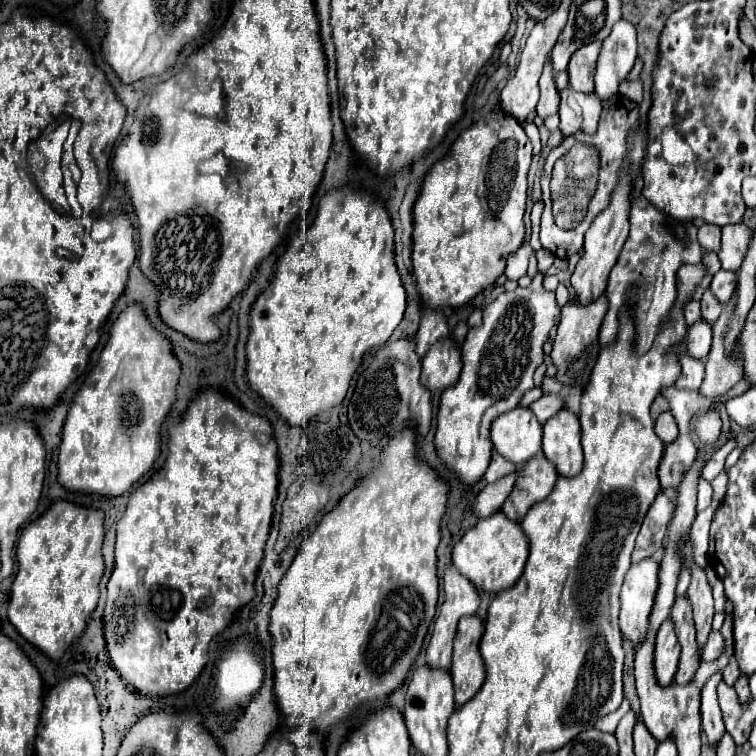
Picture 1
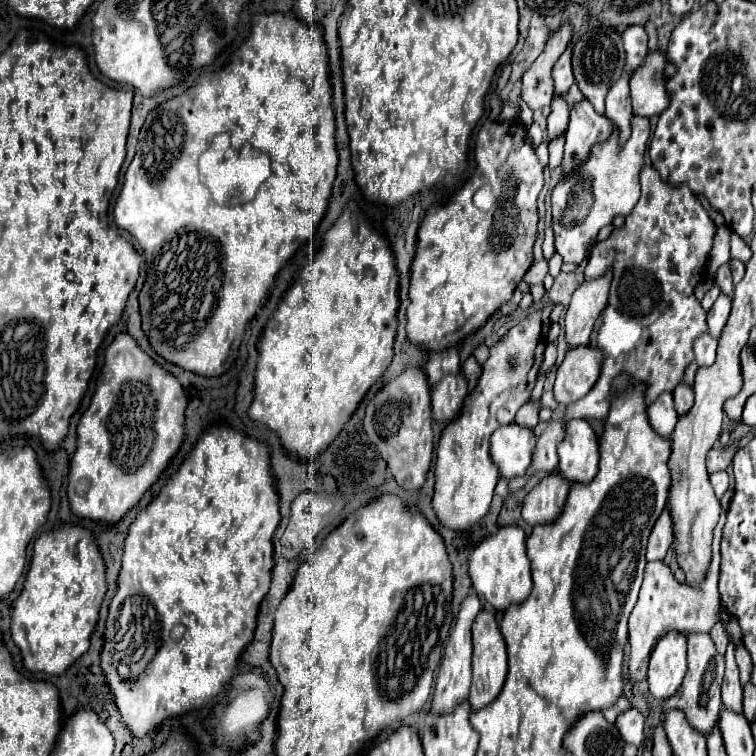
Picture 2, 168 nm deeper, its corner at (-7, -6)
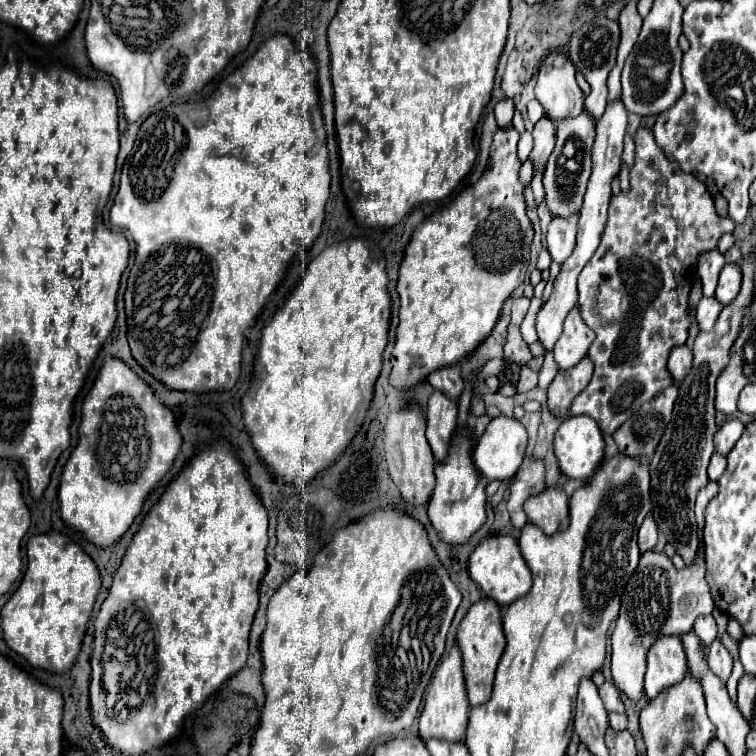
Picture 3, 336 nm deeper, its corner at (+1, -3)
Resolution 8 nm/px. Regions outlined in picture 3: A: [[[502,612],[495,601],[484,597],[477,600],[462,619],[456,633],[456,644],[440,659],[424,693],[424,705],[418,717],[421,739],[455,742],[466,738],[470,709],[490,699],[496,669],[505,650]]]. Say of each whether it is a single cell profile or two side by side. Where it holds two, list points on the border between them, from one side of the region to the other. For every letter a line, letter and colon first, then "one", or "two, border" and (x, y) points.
A: two, border (457, 644), (462, 659), (462, 673), (468, 704), (471, 708)

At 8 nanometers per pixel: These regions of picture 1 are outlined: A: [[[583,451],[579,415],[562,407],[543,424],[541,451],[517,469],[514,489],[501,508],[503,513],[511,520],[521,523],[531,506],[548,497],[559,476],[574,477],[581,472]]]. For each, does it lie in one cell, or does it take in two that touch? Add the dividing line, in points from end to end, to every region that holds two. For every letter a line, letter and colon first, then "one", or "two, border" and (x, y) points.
A: two, border (542, 450), (550, 463), (559, 475)

